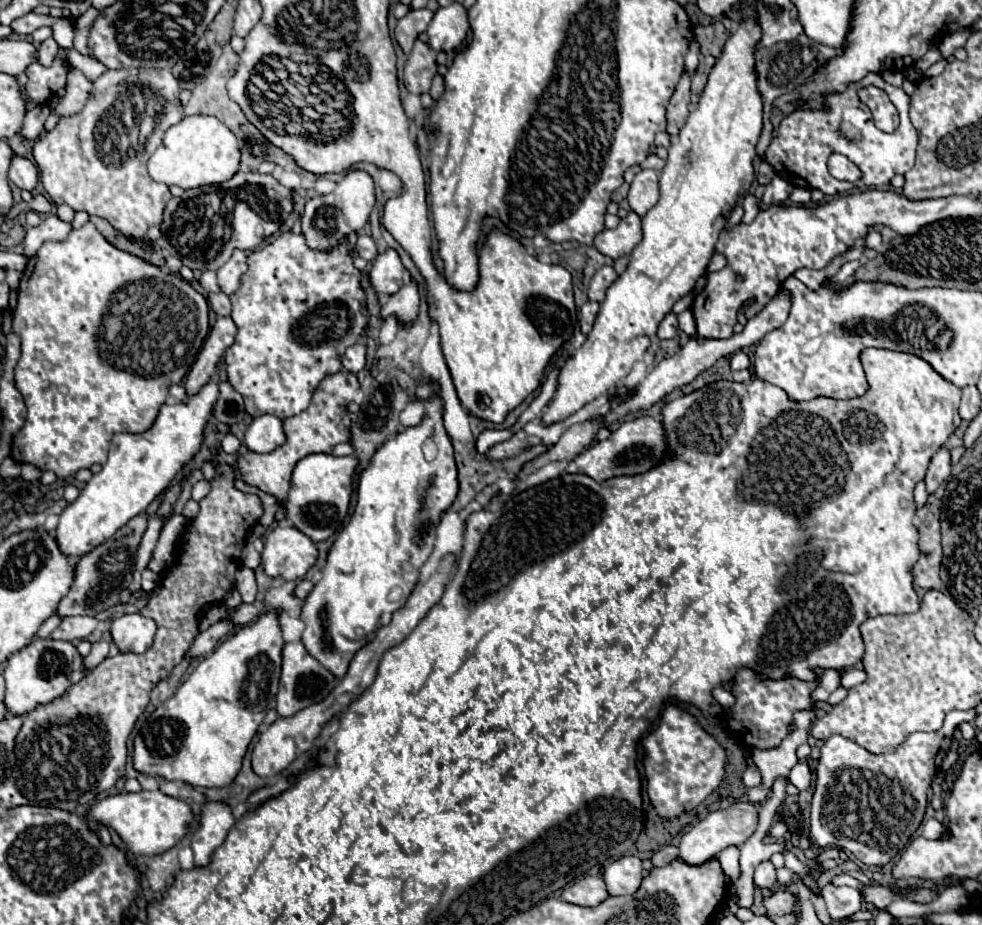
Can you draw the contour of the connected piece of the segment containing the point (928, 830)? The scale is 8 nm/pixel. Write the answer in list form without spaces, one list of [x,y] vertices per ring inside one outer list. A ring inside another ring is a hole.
[[[926,820],[924,832],[922,832],[924,838],[928,838],[928,840],[940,840],[944,834],[946,834],[946,826],[942,822],[938,822],[938,820]]]

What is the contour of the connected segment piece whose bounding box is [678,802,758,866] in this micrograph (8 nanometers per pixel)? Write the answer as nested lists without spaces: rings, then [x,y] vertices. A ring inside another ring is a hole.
[[[736,802],[726,810],[710,812],[704,820],[692,826],[680,840],[680,858],[686,864],[704,864],[710,858],[716,858],[728,846],[742,846],[758,828],[758,812],[756,806],[750,802]]]

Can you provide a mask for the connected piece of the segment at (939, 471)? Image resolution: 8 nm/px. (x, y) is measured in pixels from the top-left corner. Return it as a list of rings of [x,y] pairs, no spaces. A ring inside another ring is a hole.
[[[940,448],[932,456],[930,466],[928,466],[928,472],[926,472],[926,478],[924,478],[926,492],[928,494],[934,494],[936,488],[950,476],[950,470],[952,470],[952,466],[950,466],[950,452],[944,450],[944,448]]]

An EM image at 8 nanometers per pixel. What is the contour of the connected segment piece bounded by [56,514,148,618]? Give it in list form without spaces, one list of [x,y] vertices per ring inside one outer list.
[[[134,516],[126,526],[122,526],[112,538],[96,546],[90,554],[84,554],[74,564],[74,582],[70,586],[70,592],[60,600],[56,614],[60,618],[64,616],[96,616],[116,604],[120,604],[120,592],[128,588],[132,582],[134,562],[136,562],[136,550],[142,540],[142,534],[146,530],[146,516]]]

